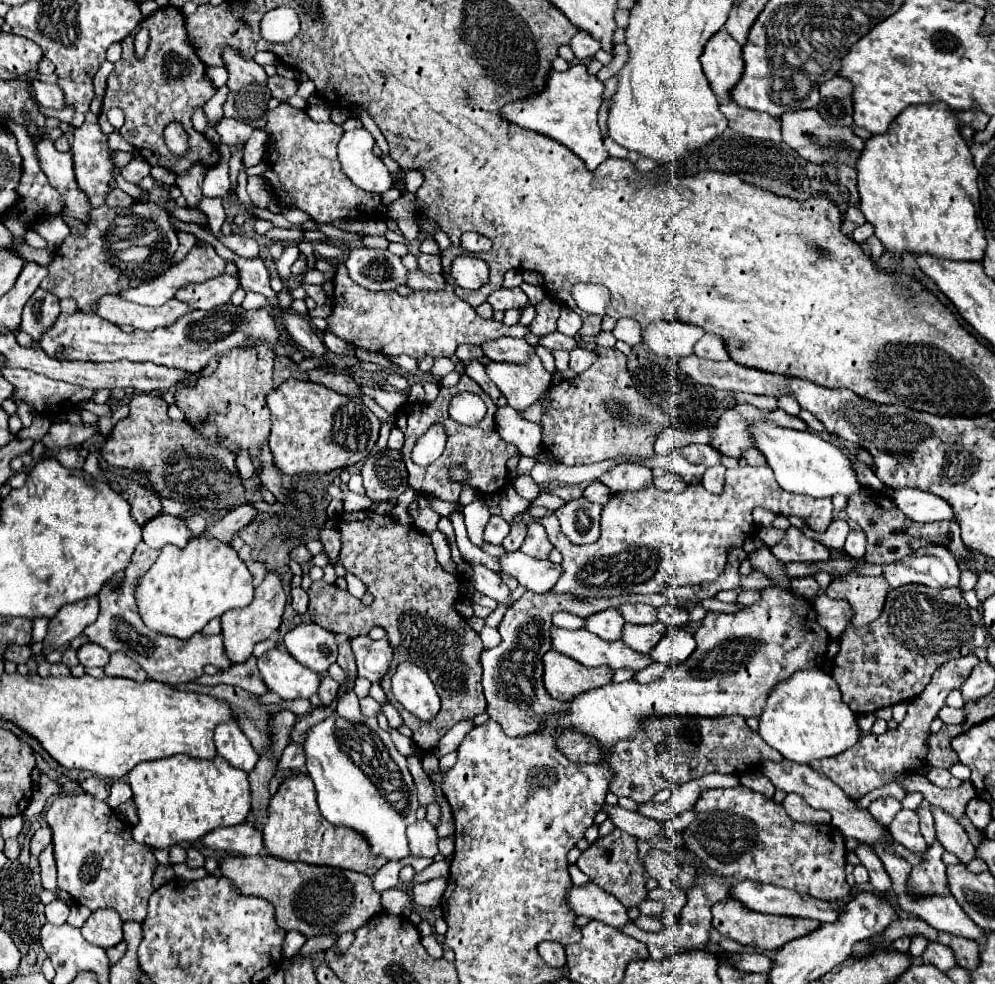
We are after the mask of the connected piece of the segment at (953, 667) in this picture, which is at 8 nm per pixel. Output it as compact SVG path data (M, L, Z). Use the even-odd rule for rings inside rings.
M969 654L965 658L957 658L953 662L945 662L945 666L937 668L931 682L925 686L925 690L915 696L907 704L907 714L905 720L897 726L897 730L889 730L881 736L867 734L859 738L859 742L851 748L845 750L843 754L837 754L833 758L823 758L821 762L811 762L817 772L825 774L829 780L833 780L849 798L857 800L865 794L869 794L875 788L881 788L893 780L893 776L901 772L913 772L925 764L925 754L927 754L927 736L929 736L929 726L937 712L945 706L945 698L949 696L951 690L961 688L961 684L969 678L971 670L979 664L979 660Z

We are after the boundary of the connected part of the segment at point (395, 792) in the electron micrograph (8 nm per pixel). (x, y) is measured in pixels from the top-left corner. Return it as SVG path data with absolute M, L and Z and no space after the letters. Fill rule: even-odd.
M331 664L327 674L335 682L339 682L339 686L345 692L339 696L333 716L329 716L323 722L309 728L305 732L305 742L303 742L303 750L305 750L305 758L307 758L307 774L311 776L311 780L315 784L319 810L321 810L323 818L327 818L331 824L349 826L349 828L365 834L365 838L371 846L371 854L383 856L387 860L405 858L405 856L409 856L405 830L409 824L413 824L417 820L415 812L419 806L417 788L415 788L413 778L407 770L407 760L403 756L399 756L397 770L393 772L393 786L375 786L371 782L371 778L365 776L365 772L361 772L357 768L357 764L353 764L349 754L345 754L339 748L335 736L373 736L373 732L375 732L377 736L373 736L373 738L379 738L379 742L389 742L389 732L383 732L377 726L375 718L367 718L361 714L359 698L353 692L353 680L339 664Z

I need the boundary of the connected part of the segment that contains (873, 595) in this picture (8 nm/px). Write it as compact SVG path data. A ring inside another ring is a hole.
M845 574L845 576L835 576L833 582L827 586L825 594L829 598L847 600L855 610L851 624L867 626L881 614L889 590L891 588L883 576Z

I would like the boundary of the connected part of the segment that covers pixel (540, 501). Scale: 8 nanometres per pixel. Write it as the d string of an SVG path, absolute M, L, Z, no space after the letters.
M541 492L541 496L531 504L531 506L545 506L545 508L549 508L551 512L555 512L559 506L563 506L565 504L565 500L561 500L561 498L557 498L557 496L553 496L553 494L547 494L547 492Z

